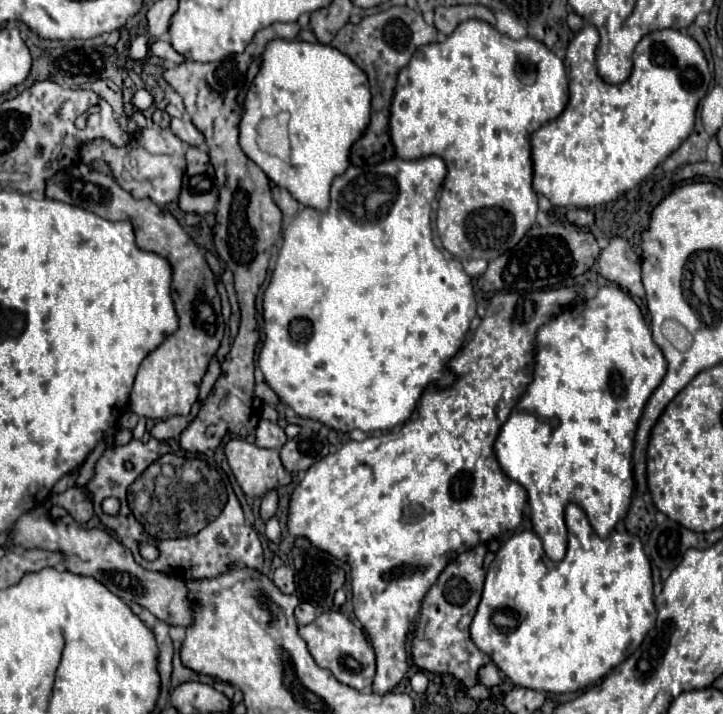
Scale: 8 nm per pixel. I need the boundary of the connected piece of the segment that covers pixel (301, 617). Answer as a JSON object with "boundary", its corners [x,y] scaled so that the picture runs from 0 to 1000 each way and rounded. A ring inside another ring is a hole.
{"boundary":[[[418,843],[416,845],[416,856],[415,846],[409,850],[407,856],[408,866],[414,874],[414,877],[425,875],[437,866],[436,846],[430,846],[430,843]]]}

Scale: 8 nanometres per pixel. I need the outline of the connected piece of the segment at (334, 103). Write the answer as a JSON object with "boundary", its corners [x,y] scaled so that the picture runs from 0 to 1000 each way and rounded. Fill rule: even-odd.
{"boundary":[[[380,53],[369,62],[358,101],[342,127],[339,154],[331,171],[331,202],[336,213],[369,244],[369,249],[378,252],[383,261],[400,266],[400,272],[416,289],[450,294],[455,291],[458,255],[466,246],[477,244],[477,238],[483,235],[483,210],[502,190],[510,176],[510,168],[510,112],[505,101],[480,76],[469,73],[455,62]],[[405,146],[416,146],[416,151],[408,154],[416,157],[411,160],[411,171],[405,165]],[[383,148],[402,160],[400,193],[402,213],[408,214],[402,218],[400,230],[394,230],[383,218],[361,213],[353,199],[355,171],[364,160],[386,160]]]}

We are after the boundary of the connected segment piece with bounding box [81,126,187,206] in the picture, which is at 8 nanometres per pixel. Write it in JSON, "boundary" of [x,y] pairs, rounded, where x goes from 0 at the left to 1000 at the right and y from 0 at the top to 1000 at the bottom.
{"boundary":[[[217,176],[187,185],[181,202],[170,207],[156,207],[154,202],[145,202],[145,196],[129,196],[129,202],[120,202],[112,210],[112,221],[118,230],[129,224],[148,227],[167,263],[173,263],[187,277],[209,277],[220,289],[231,289],[248,277],[250,252],[259,235],[253,199],[234,179],[225,182]]]}

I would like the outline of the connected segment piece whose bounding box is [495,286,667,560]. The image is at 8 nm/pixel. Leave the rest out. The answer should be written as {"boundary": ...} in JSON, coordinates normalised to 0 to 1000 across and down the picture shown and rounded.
{"boundary":[[[837,401],[826,409],[823,417],[817,420],[809,420],[793,431],[784,431],[776,443],[770,443],[768,448],[762,448],[754,459],[748,459],[748,465],[743,468],[743,513],[740,513],[740,524],[737,524],[737,535],[732,538],[726,555],[718,560],[715,571],[710,571],[704,588],[696,594],[687,616],[685,616],[685,639],[696,655],[696,661],[707,669],[707,672],[715,672],[721,681],[726,681],[729,692],[732,692],[732,709],[734,709],[734,731],[737,731],[737,739],[740,745],[748,751],[748,759],[751,759],[751,768],[754,768],[754,776],[762,782],[762,784],[779,784],[784,773],[784,738],[780,728],[781,709],[787,703],[795,703],[801,706],[815,731],[820,734],[823,745],[831,751],[831,754],[840,754],[848,739],[864,728],[867,723],[867,714],[873,709],[873,695],[878,689],[878,669],[876,669],[876,653],[873,653],[873,639],[876,639],[876,616],[878,616],[878,602],[881,602],[881,594],[884,594],[884,585],[889,580],[889,571],[898,560],[898,555],[903,552],[903,546],[914,538],[920,521],[923,521],[923,504],[914,493],[914,487],[903,479],[900,473],[900,462],[895,457],[895,451],[889,448],[889,440],[884,434],[884,429],[870,417],[867,409],[862,409],[859,403],[853,401]]]}

